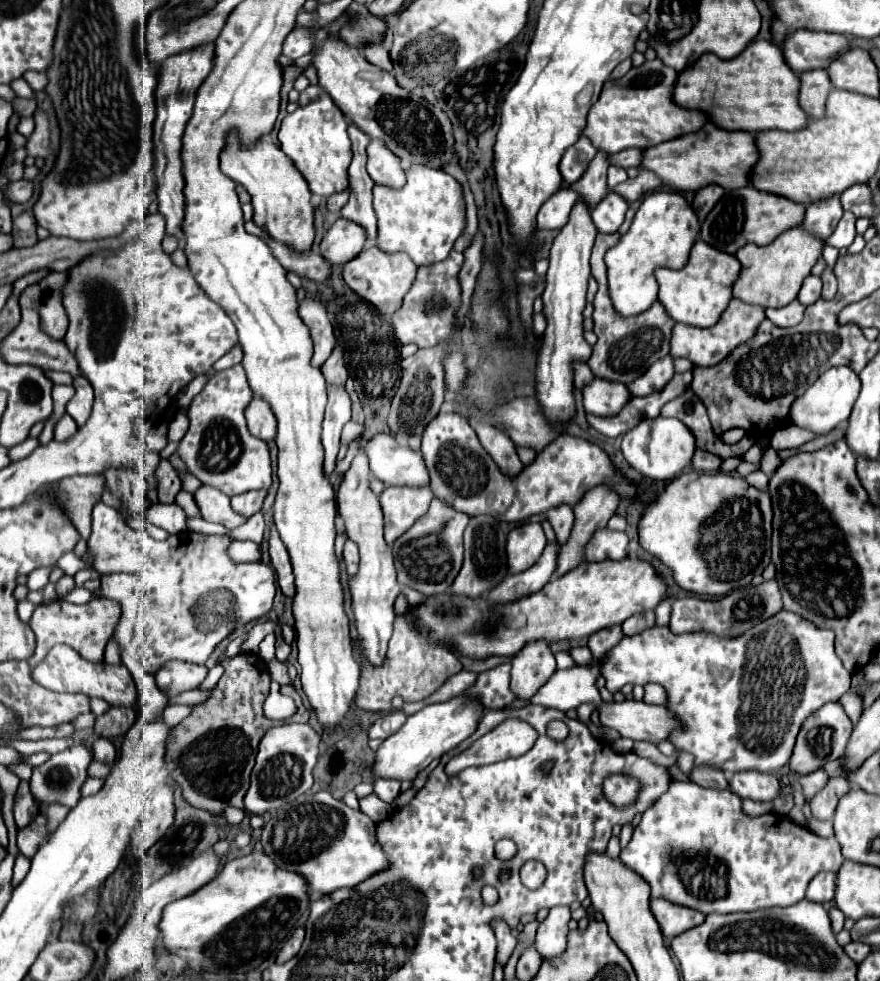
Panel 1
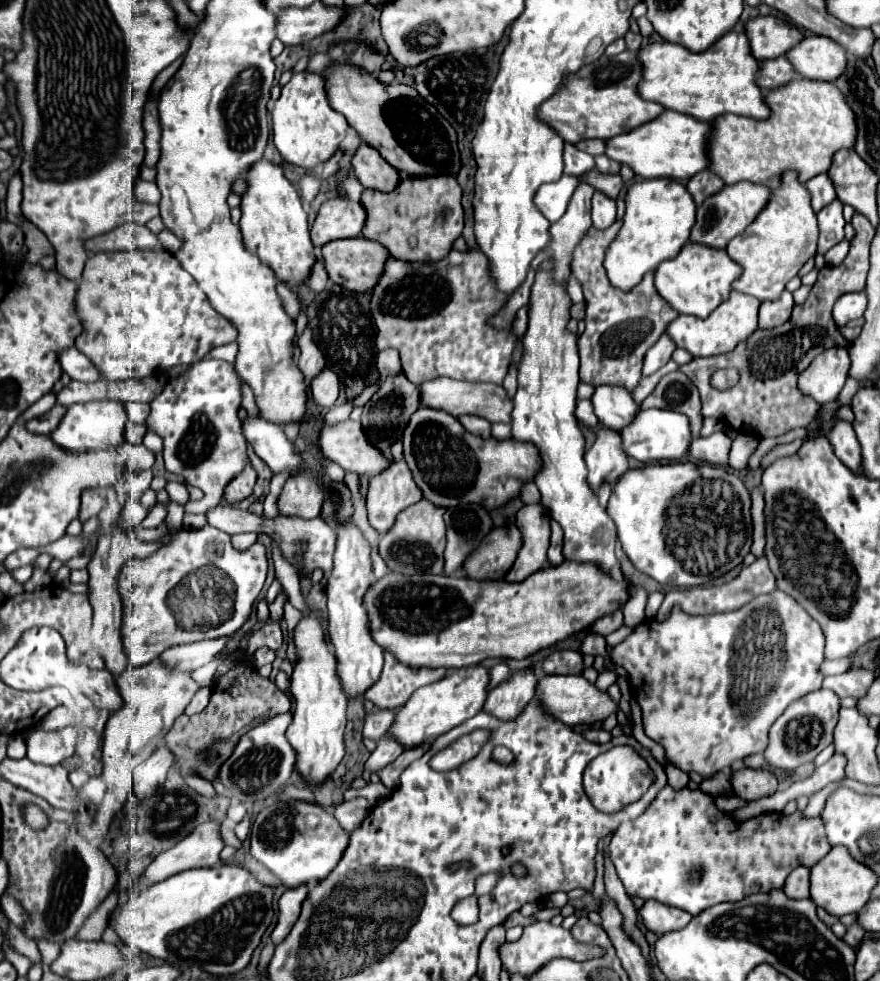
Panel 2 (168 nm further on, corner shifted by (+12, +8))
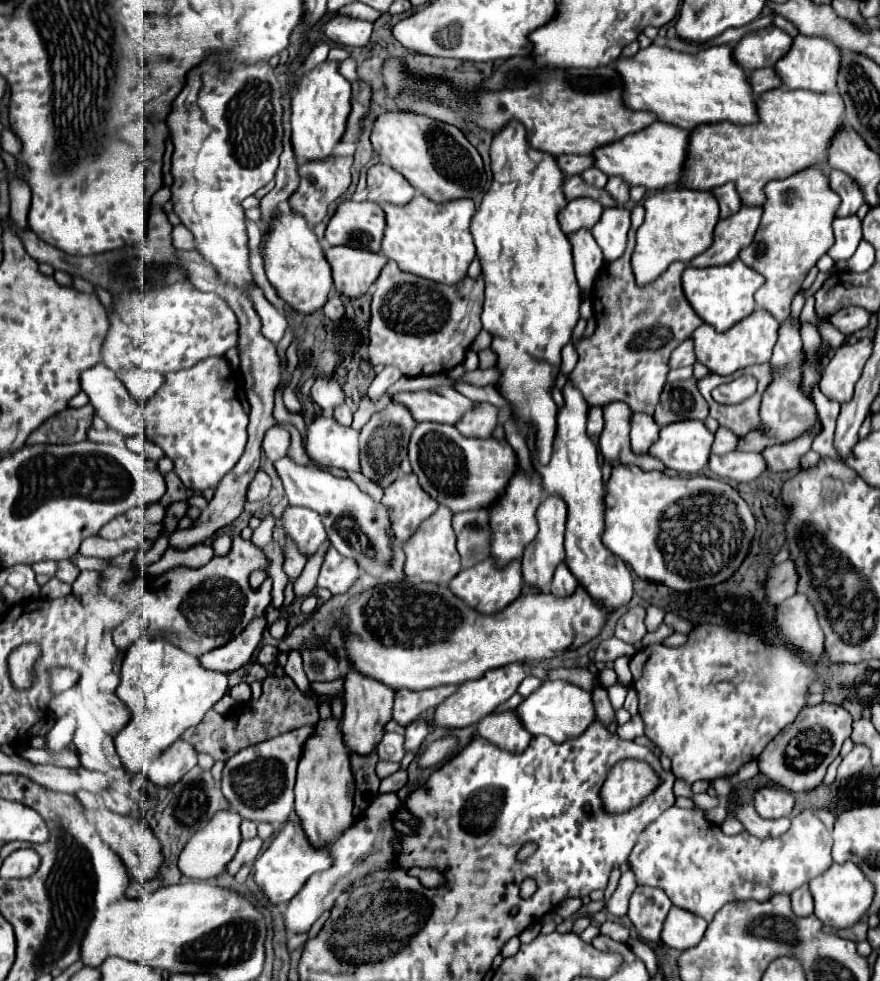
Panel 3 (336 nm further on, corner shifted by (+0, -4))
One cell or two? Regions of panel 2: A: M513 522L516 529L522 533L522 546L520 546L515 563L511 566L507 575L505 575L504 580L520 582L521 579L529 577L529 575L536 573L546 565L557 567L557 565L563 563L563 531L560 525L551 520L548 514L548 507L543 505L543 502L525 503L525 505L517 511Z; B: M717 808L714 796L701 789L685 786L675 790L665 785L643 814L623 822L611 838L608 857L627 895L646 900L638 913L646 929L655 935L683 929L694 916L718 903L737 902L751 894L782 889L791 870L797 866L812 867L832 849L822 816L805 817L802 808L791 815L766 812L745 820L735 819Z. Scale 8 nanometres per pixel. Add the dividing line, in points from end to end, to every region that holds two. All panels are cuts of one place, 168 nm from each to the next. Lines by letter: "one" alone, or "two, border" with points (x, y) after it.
A: two, border (552, 521), (550, 523), (550, 536), (546, 556), (547, 564)
B: two, border (646, 900), (648, 898), (659, 900), (665, 904), (682, 908), (693, 916)

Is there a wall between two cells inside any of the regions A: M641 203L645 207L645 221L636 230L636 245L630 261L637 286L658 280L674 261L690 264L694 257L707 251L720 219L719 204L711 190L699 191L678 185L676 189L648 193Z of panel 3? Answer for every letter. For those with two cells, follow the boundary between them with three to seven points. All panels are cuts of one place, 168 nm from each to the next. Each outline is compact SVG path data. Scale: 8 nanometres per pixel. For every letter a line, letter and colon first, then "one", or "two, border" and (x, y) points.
A: one

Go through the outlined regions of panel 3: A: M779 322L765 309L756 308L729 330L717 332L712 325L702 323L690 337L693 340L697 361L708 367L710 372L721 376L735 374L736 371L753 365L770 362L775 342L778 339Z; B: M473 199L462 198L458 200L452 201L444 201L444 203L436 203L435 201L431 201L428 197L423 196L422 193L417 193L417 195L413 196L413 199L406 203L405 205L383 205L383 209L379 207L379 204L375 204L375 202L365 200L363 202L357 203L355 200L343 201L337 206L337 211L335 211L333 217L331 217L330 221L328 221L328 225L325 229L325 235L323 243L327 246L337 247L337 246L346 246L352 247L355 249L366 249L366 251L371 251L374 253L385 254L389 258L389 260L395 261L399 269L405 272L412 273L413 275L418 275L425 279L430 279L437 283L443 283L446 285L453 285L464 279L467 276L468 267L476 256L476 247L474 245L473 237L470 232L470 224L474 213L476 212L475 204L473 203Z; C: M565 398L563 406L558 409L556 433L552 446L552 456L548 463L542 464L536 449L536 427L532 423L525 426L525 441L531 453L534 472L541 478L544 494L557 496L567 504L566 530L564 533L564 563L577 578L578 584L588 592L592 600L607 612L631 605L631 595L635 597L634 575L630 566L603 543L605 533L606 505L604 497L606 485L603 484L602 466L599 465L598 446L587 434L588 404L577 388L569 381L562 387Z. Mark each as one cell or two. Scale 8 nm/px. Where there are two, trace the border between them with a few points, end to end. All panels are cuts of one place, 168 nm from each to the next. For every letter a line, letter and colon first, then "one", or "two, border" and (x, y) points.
A: one
B: two, border (383, 209), (385, 228), (380, 243), (381, 251)
C: one

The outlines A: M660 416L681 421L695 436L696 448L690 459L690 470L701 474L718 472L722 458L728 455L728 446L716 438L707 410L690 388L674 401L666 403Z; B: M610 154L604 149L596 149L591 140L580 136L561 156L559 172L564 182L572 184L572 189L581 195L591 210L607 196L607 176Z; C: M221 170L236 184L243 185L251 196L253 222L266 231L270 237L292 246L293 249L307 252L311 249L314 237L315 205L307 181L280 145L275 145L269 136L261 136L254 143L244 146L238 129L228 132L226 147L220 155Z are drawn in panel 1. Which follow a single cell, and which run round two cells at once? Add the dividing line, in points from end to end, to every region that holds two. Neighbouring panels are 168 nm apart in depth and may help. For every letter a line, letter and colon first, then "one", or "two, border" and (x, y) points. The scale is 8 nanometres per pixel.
A: two, border (696, 448), (703, 448), (721, 458)
B: two, border (598, 149), (586, 166), (583, 174), (572, 184)
C: one

